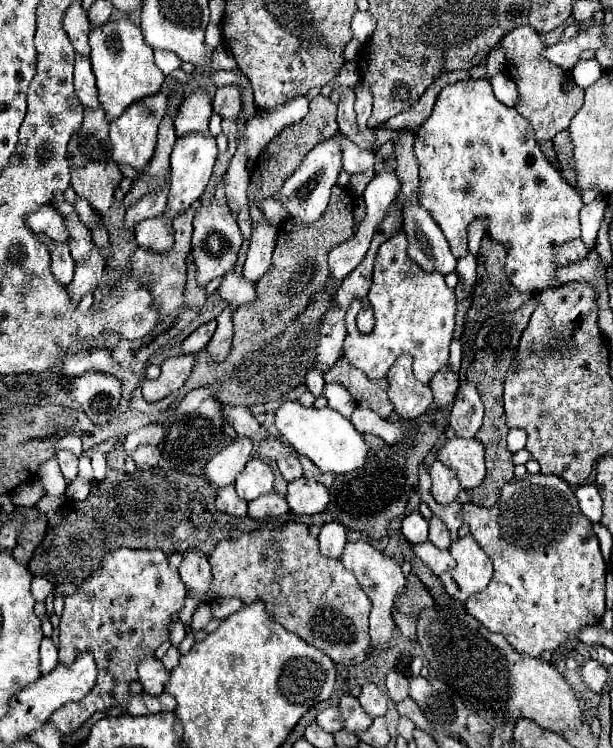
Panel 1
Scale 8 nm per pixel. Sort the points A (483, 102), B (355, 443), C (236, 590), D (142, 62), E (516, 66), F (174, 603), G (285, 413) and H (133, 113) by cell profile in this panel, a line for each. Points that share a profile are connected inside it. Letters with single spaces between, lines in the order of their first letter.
A
B G
C
D
E
F
H

